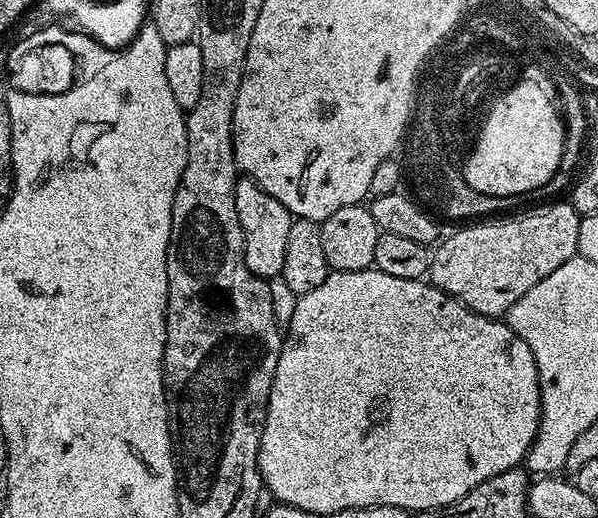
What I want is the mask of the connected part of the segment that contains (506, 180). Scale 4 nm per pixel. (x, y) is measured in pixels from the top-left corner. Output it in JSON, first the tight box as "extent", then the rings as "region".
{"extent":[462,81,565,199],"region":[[[516,81],[507,90],[507,98],[497,100],[495,114],[489,116],[487,127],[481,132],[477,148],[466,155],[467,167],[462,167],[463,177],[479,193],[493,197],[514,199],[517,194],[527,194],[530,190],[539,190],[551,177],[559,173],[559,161],[563,155],[563,136],[565,127],[562,117],[557,116],[557,102],[547,95],[548,87],[537,83]]]}

